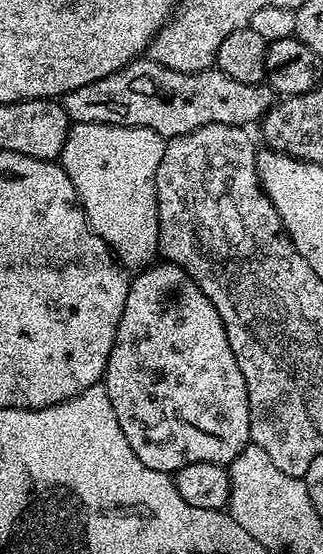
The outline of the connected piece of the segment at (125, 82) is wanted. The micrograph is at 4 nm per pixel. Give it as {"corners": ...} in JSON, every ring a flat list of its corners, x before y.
{"corners":[[138,58,101,80,64,94,61,105,73,124,111,123,114,126,145,127,170,140,205,124,249,126,253,121,260,121,278,100,278,94,266,82,243,84,225,76,217,68,202,70,201,73,173,72,150,58]]}

